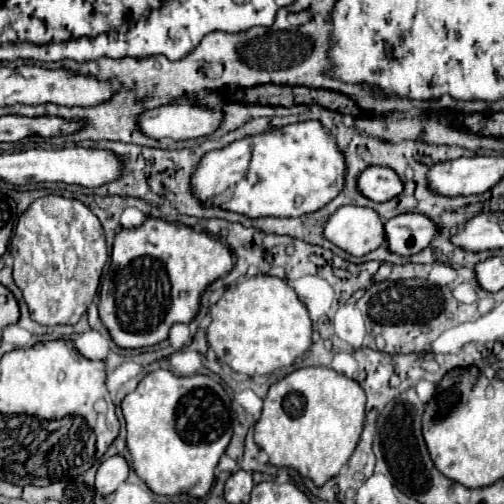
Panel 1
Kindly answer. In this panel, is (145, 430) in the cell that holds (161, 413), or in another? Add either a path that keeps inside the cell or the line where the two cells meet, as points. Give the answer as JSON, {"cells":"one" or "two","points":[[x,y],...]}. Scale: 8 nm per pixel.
{"cells":"one","points":[[156,424]]}

